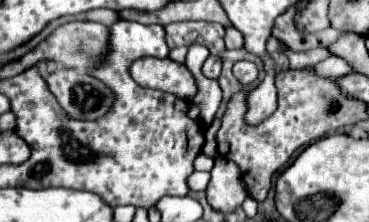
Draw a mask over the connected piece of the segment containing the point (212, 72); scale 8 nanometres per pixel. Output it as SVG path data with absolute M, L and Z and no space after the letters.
M210 55L202 66L202 73L212 79L218 79L221 73L222 61L218 56Z

